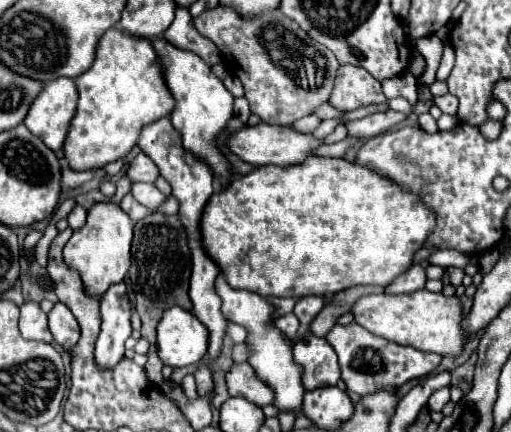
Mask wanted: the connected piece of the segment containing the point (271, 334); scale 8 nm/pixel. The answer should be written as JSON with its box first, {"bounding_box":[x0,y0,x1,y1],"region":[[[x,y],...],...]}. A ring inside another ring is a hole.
{"bounding_box":[216,273,304,413],"region":[[[220,273],[216,279],[216,293],[222,299],[222,313],[228,321],[238,323],[242,327],[248,329],[248,347],[250,347],[250,359],[248,363],[254,367],[254,371],[258,373],[260,379],[264,379],[264,383],[270,383],[270,387],[274,389],[274,407],[278,407],[280,411],[292,411],[292,413],[300,413],[302,409],[302,397],[304,397],[304,387],[302,387],[302,369],[294,363],[292,359],[292,345],[290,339],[286,339],[276,327],[272,327],[272,313],[274,307],[264,301],[260,295],[254,295],[250,291],[236,291],[232,289],[224,275]]]}

